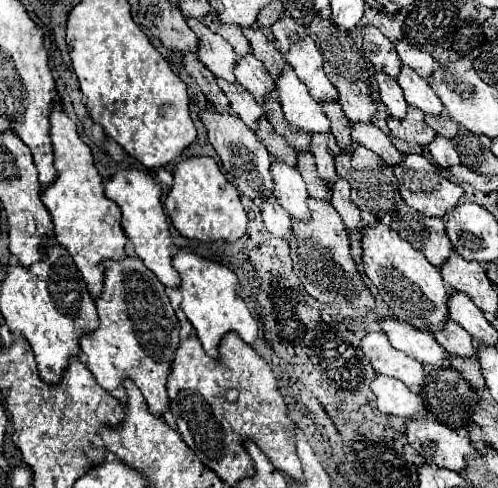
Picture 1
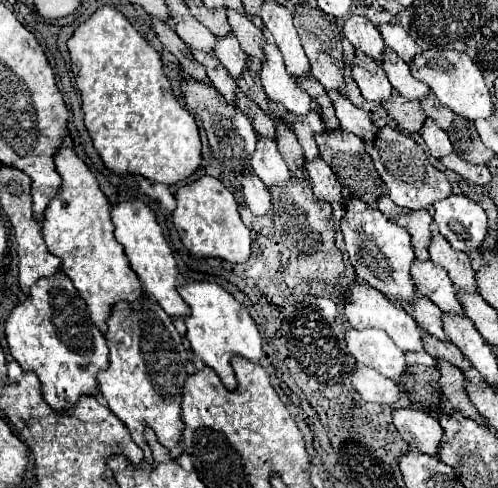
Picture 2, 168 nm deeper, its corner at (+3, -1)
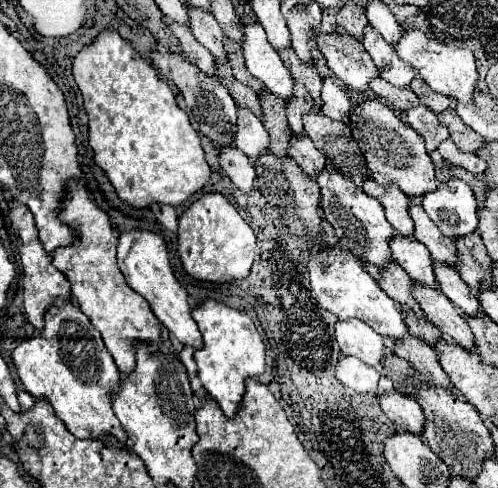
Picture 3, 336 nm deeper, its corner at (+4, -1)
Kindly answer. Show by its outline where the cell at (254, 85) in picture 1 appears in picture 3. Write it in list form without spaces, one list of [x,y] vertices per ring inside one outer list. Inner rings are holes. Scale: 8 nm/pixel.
[[[188,6],[188,18],[190,18],[190,30],[196,36],[200,44],[204,44],[214,58],[226,58],[224,52],[224,32],[220,30],[216,18],[212,18],[210,12],[206,10],[196,10]]]

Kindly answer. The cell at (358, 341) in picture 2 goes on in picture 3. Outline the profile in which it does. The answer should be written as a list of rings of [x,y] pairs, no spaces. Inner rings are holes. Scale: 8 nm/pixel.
[[[356,318],[338,320],[334,324],[334,338],[342,354],[352,354],[368,366],[376,368],[380,374],[384,374],[382,358],[386,356],[386,346],[382,336],[376,334],[368,324]]]

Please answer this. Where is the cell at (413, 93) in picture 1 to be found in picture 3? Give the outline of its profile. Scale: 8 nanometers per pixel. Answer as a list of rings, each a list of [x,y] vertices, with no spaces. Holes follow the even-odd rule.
[[[366,26],[362,44],[364,44],[366,52],[370,54],[370,58],[374,60],[374,64],[380,72],[380,78],[388,80],[390,84],[394,84],[398,88],[406,88],[412,82],[412,78],[416,78],[414,70],[398,58],[398,54],[394,52],[394,46],[388,44],[380,36],[380,32],[374,30],[372,26]]]

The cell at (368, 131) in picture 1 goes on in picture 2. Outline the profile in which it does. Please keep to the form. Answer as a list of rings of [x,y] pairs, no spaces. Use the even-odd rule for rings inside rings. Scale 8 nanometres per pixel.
[[[345,96],[335,98],[333,102],[337,118],[341,122],[341,130],[349,130],[355,136],[359,136],[367,146],[373,146],[375,142],[375,130],[371,118],[357,106],[353,106]]]

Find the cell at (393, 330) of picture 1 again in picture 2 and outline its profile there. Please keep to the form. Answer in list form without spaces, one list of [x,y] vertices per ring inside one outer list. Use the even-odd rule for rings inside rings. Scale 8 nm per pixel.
[[[355,282],[351,286],[351,290],[347,292],[349,302],[345,302],[345,316],[349,320],[349,324],[357,330],[363,328],[381,328],[385,330],[391,340],[397,344],[397,348],[401,348],[403,352],[421,352],[423,350],[423,338],[421,338],[421,328],[417,326],[417,322],[403,310],[401,304],[395,304],[391,300],[387,300],[379,290],[363,284],[363,282]]]

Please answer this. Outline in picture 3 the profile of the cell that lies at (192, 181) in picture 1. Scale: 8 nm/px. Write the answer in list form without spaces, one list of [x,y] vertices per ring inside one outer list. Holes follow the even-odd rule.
[[[204,194],[178,220],[178,252],[182,268],[196,280],[226,284],[246,278],[256,252],[256,236],[238,210],[222,194]]]

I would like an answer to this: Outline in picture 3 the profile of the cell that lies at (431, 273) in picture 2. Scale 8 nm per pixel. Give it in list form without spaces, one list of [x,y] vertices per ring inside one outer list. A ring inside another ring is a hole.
[[[392,234],[392,242],[388,242],[388,244],[392,250],[392,258],[408,272],[408,276],[414,282],[436,288],[432,258],[424,244],[420,244],[414,238],[404,238],[400,234]]]

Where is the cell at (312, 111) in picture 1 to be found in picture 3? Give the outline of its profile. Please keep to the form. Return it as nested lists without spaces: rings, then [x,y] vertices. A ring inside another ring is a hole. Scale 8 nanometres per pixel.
[[[250,22],[244,26],[244,40],[240,42],[240,46],[248,72],[260,78],[272,94],[288,100],[292,96],[294,80],[284,68],[280,54],[266,40],[266,32],[260,22]]]

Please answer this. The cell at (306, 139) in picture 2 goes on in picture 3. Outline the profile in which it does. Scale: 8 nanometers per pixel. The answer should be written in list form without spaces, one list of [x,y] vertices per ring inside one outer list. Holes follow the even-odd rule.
[[[296,82],[294,86],[294,96],[288,100],[288,106],[286,106],[286,116],[288,116],[288,124],[290,124],[290,130],[294,134],[304,134],[304,128],[302,128],[302,114],[310,112],[314,106],[314,100],[312,96],[308,94],[308,90]]]

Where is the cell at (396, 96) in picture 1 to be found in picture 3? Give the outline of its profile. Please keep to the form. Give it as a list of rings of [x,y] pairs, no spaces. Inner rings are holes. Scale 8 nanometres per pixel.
[[[316,34],[318,50],[326,58],[328,68],[350,88],[362,92],[378,70],[364,50],[362,42],[350,34]]]

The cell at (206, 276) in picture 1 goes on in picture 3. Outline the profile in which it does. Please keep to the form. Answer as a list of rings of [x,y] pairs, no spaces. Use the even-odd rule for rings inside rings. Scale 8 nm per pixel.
[[[206,300],[200,308],[192,312],[198,330],[204,338],[204,348],[194,352],[194,360],[198,364],[198,376],[202,380],[204,390],[212,400],[222,406],[222,412],[228,418],[236,416],[238,404],[244,396],[244,380],[256,378],[264,372],[264,342],[248,314],[242,314],[234,308],[228,308],[226,304],[220,304],[216,300]]]

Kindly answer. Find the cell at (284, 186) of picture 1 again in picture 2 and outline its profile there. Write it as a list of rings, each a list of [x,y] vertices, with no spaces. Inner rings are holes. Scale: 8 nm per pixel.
[[[261,136],[257,142],[257,150],[251,158],[251,168],[267,188],[269,188],[269,184],[285,184],[293,178],[293,174],[289,172],[289,168],[285,166],[285,162],[277,150],[277,144],[273,140],[267,140]]]

